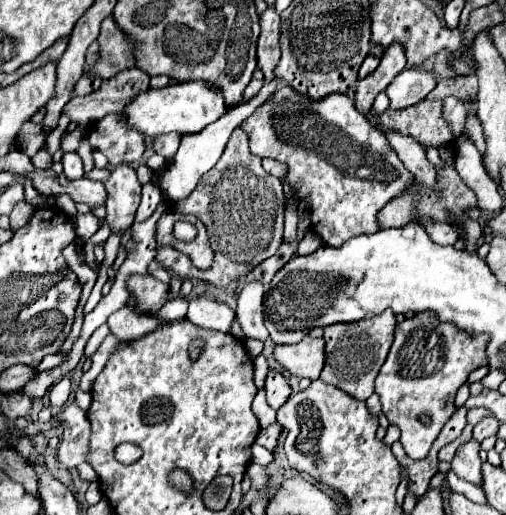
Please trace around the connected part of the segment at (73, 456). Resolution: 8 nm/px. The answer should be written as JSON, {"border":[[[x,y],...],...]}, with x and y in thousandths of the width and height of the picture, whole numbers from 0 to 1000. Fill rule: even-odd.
{"border":[[[148,779],[136,783],[121,798],[117,817],[125,825],[125,849],[121,849],[121,860],[113,872],[113,891],[132,911],[140,911],[140,907],[152,907],[164,895],[172,895],[180,821],[176,821],[168,798],[160,798]]]}

